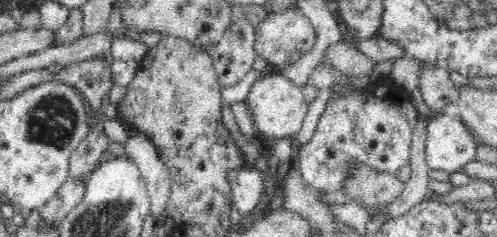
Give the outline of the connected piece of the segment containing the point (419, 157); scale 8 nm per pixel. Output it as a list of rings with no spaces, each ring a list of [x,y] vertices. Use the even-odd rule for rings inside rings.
[[[431,109],[430,113],[426,116],[421,116],[418,119],[418,124],[412,133],[412,143],[410,149],[409,162],[411,168],[410,178],[405,182],[404,191],[400,196],[392,203],[386,205],[370,205],[366,211],[368,212],[369,220],[372,219],[372,215],[386,207],[388,209],[388,221],[396,219],[405,215],[416,204],[422,202],[422,200],[428,197],[428,181],[429,181],[429,167],[426,163],[426,130],[429,122],[433,118],[440,118],[444,116],[444,109]]]

